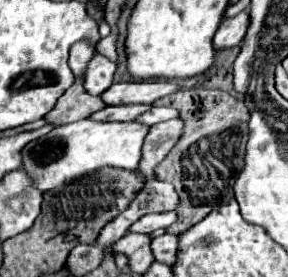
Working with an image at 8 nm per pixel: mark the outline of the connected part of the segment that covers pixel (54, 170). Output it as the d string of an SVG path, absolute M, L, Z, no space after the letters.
M82 119L68 125L58 125L48 135L26 145L22 169L34 177L34 185L42 191L64 185L66 181L76 181L78 177L94 173L100 167L122 167L134 171L140 165L142 143L148 131L150 127L138 121Z

